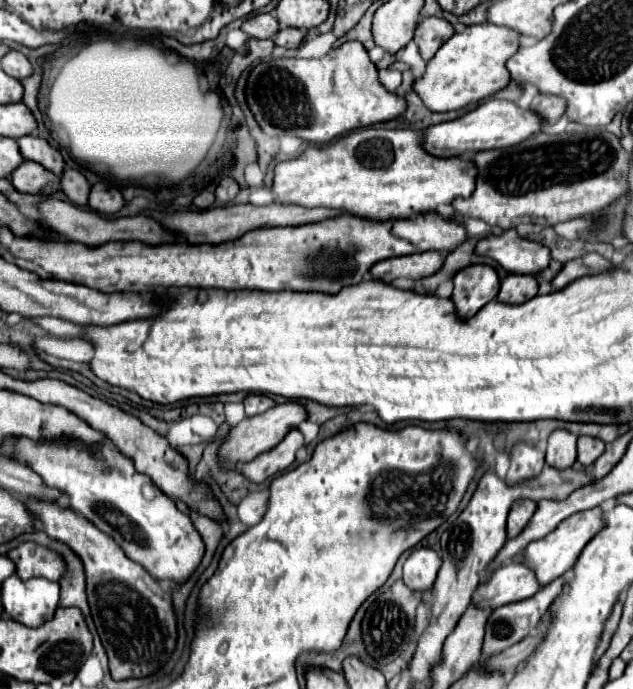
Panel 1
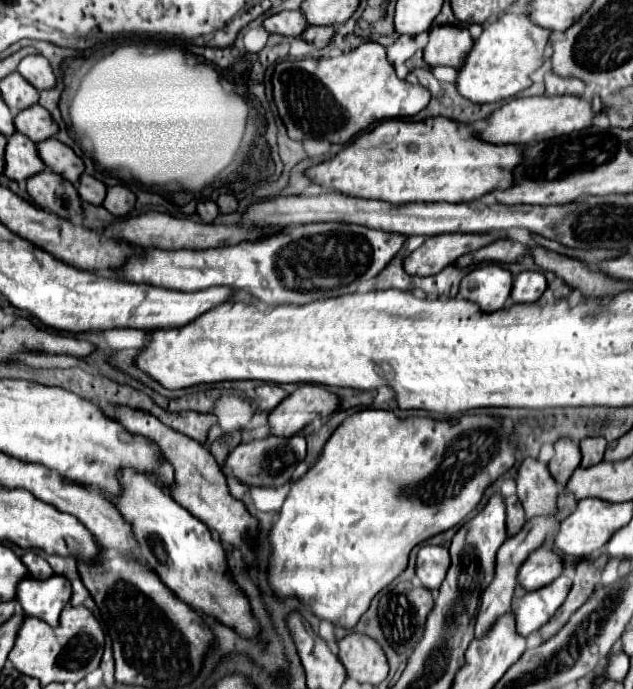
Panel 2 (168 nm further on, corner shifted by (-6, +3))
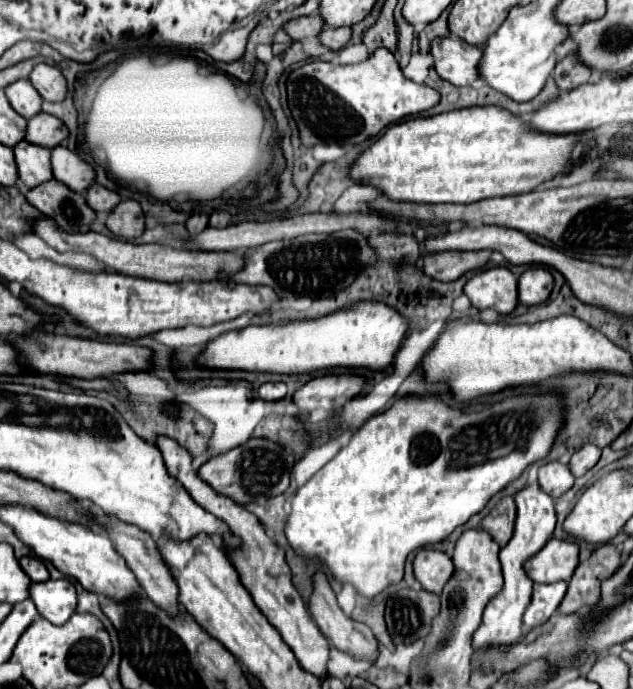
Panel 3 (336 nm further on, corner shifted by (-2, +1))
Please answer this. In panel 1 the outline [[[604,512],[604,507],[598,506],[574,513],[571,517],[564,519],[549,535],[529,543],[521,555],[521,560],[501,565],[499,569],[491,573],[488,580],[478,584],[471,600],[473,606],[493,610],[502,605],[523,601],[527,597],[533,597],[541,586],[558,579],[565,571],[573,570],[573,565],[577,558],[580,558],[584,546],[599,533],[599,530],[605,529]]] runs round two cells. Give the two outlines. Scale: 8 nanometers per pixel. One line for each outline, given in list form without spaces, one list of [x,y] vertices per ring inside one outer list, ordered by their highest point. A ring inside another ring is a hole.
[[[598,506],[574,513],[571,517],[564,519],[549,535],[529,543],[521,555],[521,560],[529,569],[532,569],[541,586],[548,585],[551,581],[558,579],[565,571],[573,570],[573,565],[575,565],[577,558],[580,558],[584,546],[599,533],[599,530],[605,529],[604,512],[604,507]]]
[[[516,560],[501,565],[491,577],[478,584],[472,597],[475,608],[492,608],[520,602],[527,597],[533,597],[541,589],[540,583],[532,569],[522,560]]]

